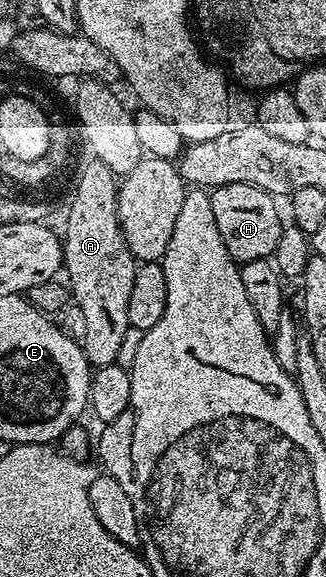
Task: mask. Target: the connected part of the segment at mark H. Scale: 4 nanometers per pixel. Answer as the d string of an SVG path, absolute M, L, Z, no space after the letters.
M249 183L217 185L210 190L210 194L217 231L221 231L221 239L225 239L225 247L231 258L236 263L274 258L277 239L281 239L285 228L284 222L279 222L276 198Z

